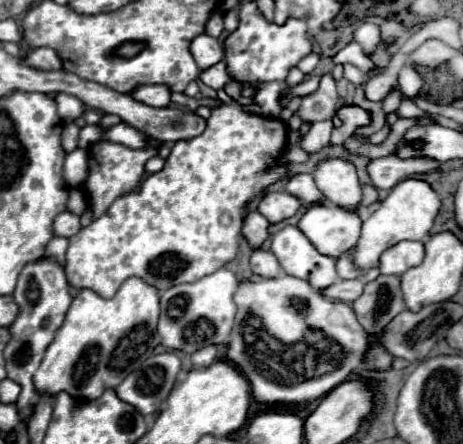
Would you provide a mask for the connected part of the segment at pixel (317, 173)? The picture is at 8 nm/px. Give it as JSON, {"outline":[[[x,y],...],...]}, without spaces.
{"outline":[[[331,157],[319,161],[313,171],[317,189],[339,207],[355,211],[361,201],[361,185],[357,179],[355,165],[351,161]]]}

